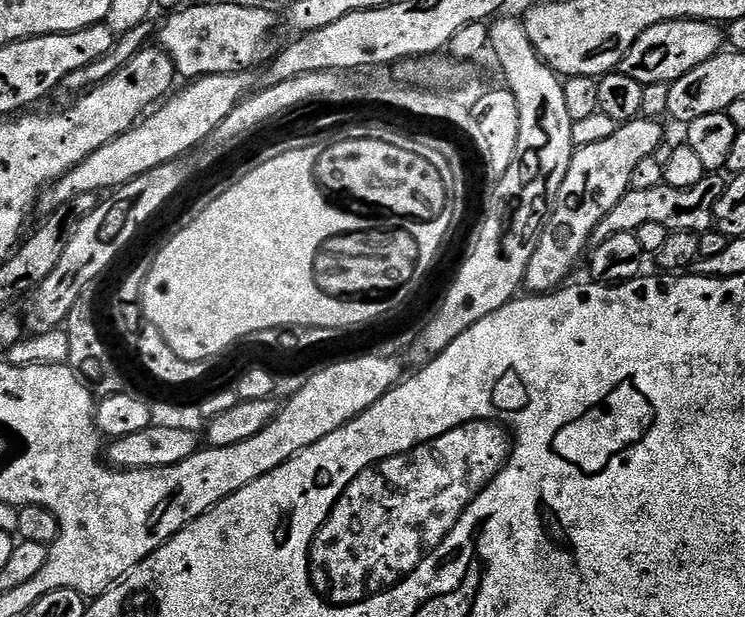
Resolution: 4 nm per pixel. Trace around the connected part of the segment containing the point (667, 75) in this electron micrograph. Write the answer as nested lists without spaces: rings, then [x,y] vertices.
[[[671,20],[650,26],[630,46],[626,58],[619,71],[626,73],[639,84],[666,84],[682,78],[682,74],[690,74],[694,66],[702,66],[710,58],[714,58],[726,44],[726,36],[717,25],[707,20]]]

